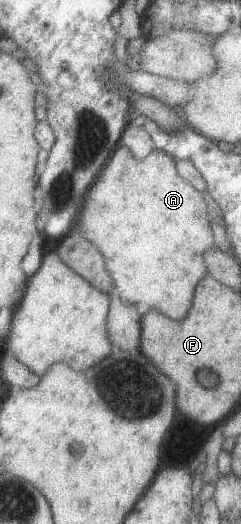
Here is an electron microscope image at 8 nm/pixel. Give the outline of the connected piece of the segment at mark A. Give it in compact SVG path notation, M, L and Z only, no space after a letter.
M120 145L109 160L110 164L105 164L86 200L78 229L106 252L109 274L112 274L124 302L144 302L150 308L160 308L168 318L180 320L190 310L196 284L206 276L202 254L215 247L206 202L192 184L178 175L176 160L164 150L152 150L146 158L139 160L126 146Z

